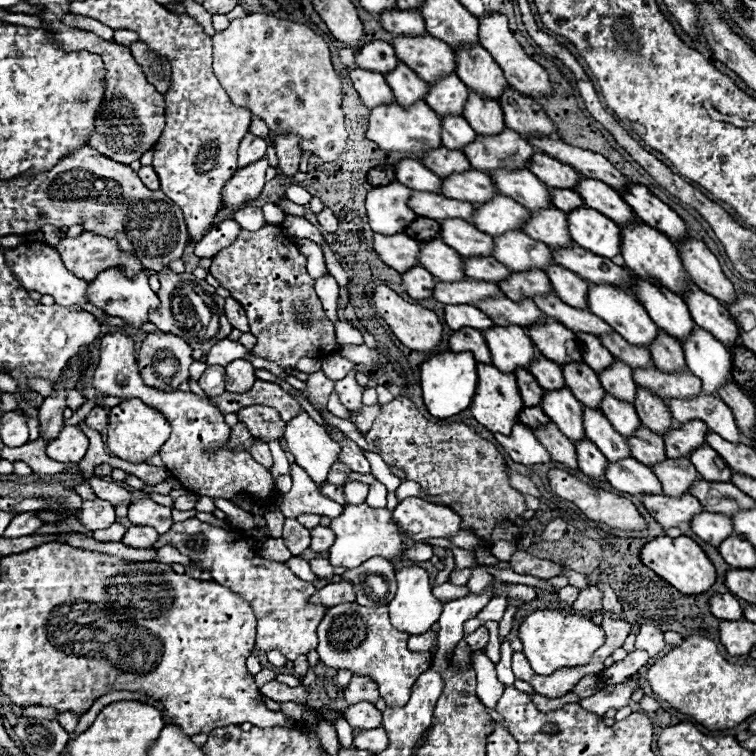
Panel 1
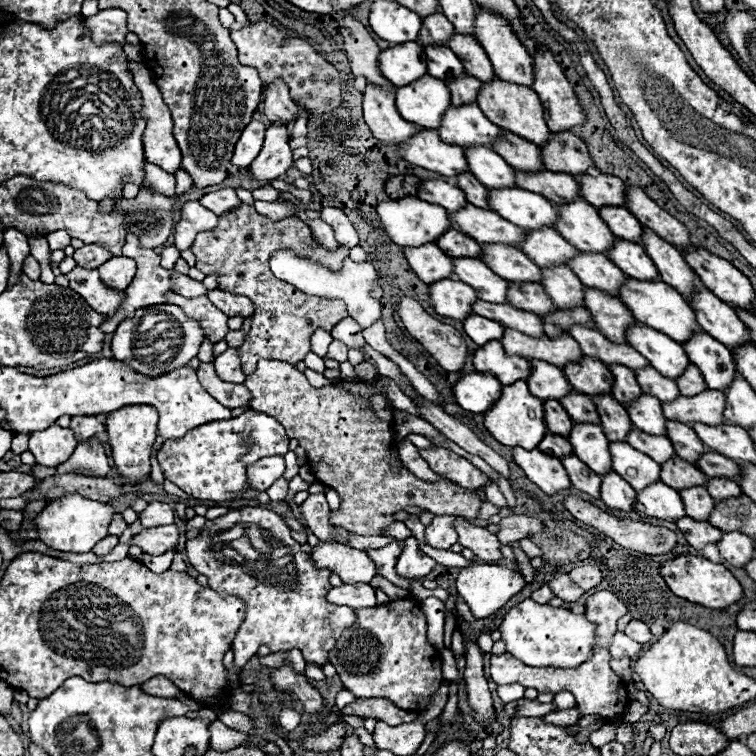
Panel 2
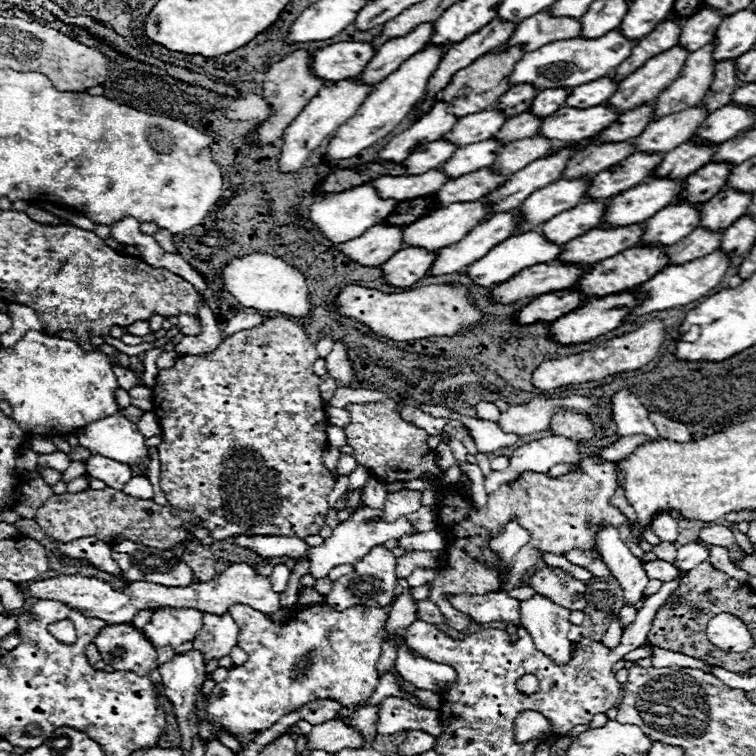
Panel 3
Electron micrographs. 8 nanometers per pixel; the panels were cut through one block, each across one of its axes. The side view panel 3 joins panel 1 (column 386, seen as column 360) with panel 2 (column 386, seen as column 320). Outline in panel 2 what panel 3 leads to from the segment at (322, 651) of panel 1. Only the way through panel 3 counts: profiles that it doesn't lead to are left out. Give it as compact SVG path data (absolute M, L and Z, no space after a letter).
M416 598L356 610L356 626L336 640L328 662L356 698L386 698L410 712L424 710L430 700L420 698L430 698L442 682L442 660L426 642L426 618Z

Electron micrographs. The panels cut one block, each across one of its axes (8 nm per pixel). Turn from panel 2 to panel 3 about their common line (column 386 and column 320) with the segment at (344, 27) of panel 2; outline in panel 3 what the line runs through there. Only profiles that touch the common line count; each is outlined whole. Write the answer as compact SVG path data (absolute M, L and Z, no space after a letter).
M294 50L284 60L272 64L264 72L264 82L262 82L262 94L270 104L270 114L268 114L268 120L262 122L262 126L256 130L258 142L272 144L274 140L278 140L282 132L288 128L288 124L304 110L304 106L310 102L310 98L314 98L314 94L318 94L322 86L324 82L310 74L310 58L306 56L304 50Z

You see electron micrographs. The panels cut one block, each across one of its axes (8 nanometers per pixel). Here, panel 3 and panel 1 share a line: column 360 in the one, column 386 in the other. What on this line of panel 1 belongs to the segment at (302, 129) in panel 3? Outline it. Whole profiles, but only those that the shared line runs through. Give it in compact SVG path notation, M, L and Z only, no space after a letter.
M350 70L350 78L354 82L354 88L358 90L362 102L368 108L388 104L394 100L390 86L384 82L384 76L380 72L370 72L370 70Z

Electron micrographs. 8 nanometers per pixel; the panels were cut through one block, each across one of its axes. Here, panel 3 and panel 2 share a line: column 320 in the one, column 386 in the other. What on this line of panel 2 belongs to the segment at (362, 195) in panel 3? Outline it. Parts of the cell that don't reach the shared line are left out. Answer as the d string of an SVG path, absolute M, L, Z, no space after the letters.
M398 198L398 200L386 200L376 206L378 218L388 232L390 240L398 246L420 246L426 242L434 242L440 234L444 234L450 228L448 212L436 204L424 202L420 198Z

